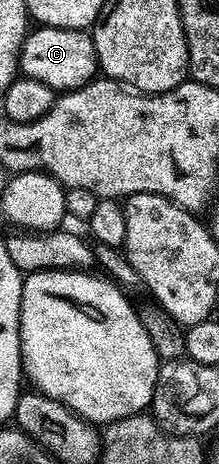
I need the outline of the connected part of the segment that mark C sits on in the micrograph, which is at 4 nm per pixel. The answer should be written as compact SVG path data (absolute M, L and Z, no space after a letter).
M48 25L35 27L19 48L18 72L32 77L56 91L79 89L97 77L95 48L90 32L81 29L54 29Z

